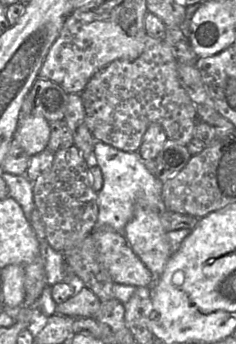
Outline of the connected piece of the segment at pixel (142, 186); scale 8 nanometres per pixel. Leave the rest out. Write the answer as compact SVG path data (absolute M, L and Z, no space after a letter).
M95 142L92 162L101 169L103 175L102 188L97 192L97 227L110 228L123 234L138 202L146 202L147 206L158 208L161 212L165 210L162 199L163 182L149 170L138 151L126 152L102 142Z

